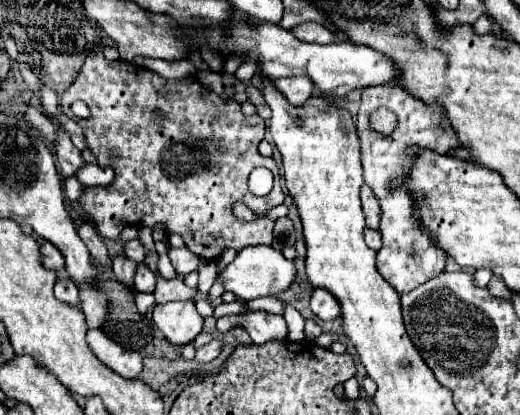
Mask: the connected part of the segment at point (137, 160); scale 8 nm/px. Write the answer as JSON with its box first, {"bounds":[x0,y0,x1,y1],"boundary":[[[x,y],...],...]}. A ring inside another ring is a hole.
{"bounds":[60,52,284,260],"boundary":[[[94,52],[88,54],[88,58],[84,60],[84,66],[80,68],[76,80],[60,94],[60,110],[82,126],[86,148],[94,154],[98,166],[106,168],[114,164],[116,172],[114,182],[108,186],[88,186],[82,190],[82,196],[78,200],[84,214],[88,216],[88,220],[94,224],[94,228],[102,238],[116,240],[126,224],[136,228],[142,226],[154,228],[156,224],[162,224],[168,234],[182,236],[186,248],[206,260],[220,258],[224,248],[232,248],[238,252],[246,246],[272,244],[272,226],[274,226],[272,220],[262,218],[246,224],[232,214],[232,204],[236,200],[248,204],[258,214],[268,212],[270,208],[282,204],[284,200],[280,187],[280,173],[275,160],[258,154],[258,142],[264,138],[266,124],[258,114],[244,116],[236,100],[224,102],[214,92],[204,94],[202,84],[196,78],[174,80],[174,86],[170,86],[168,80],[164,80],[162,76],[144,66],[136,66],[134,62],[126,60],[112,62],[106,60],[102,52]],[[74,100],[86,102],[86,106],[90,108],[88,118],[78,118],[72,114],[70,104]],[[154,110],[164,112],[166,122],[174,126],[174,134],[162,134],[160,128],[154,126],[154,122],[150,120]],[[256,166],[264,166],[276,178],[276,186],[264,198],[258,198],[248,190],[248,176]]]}

